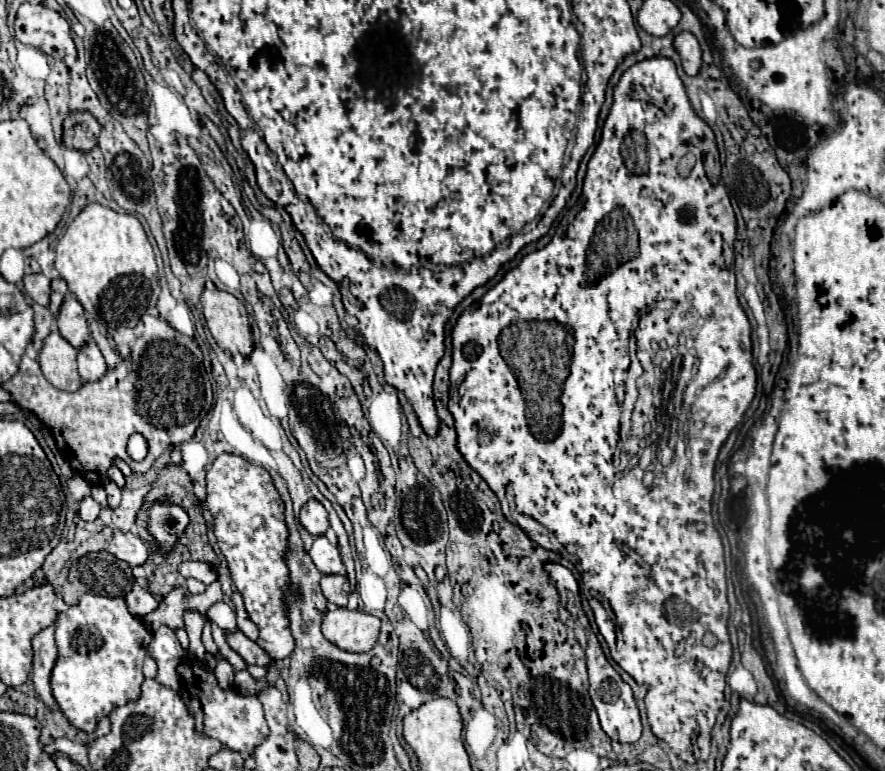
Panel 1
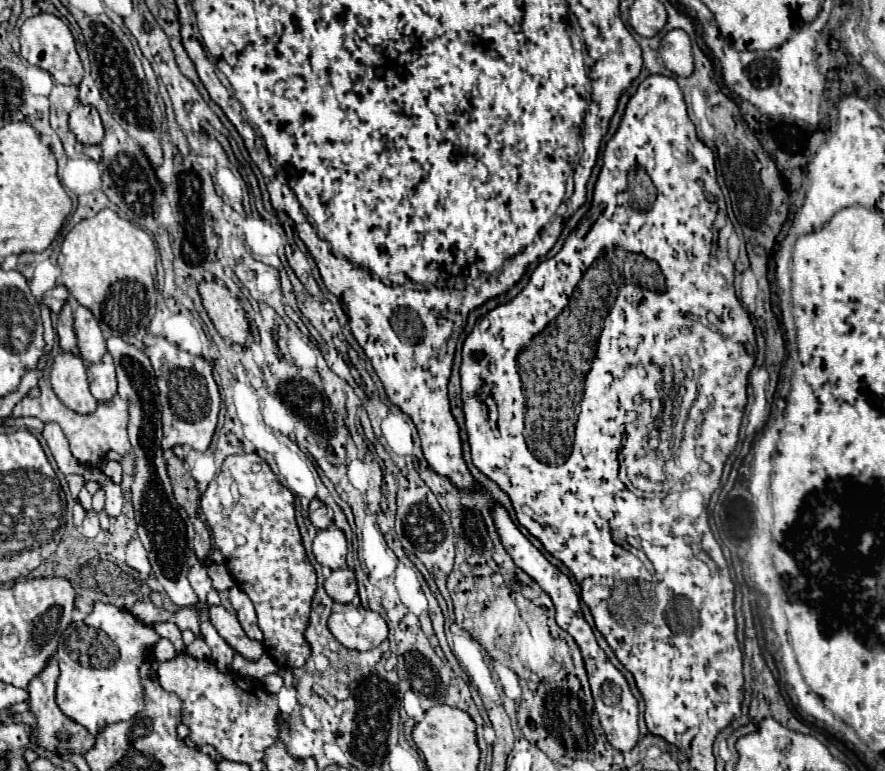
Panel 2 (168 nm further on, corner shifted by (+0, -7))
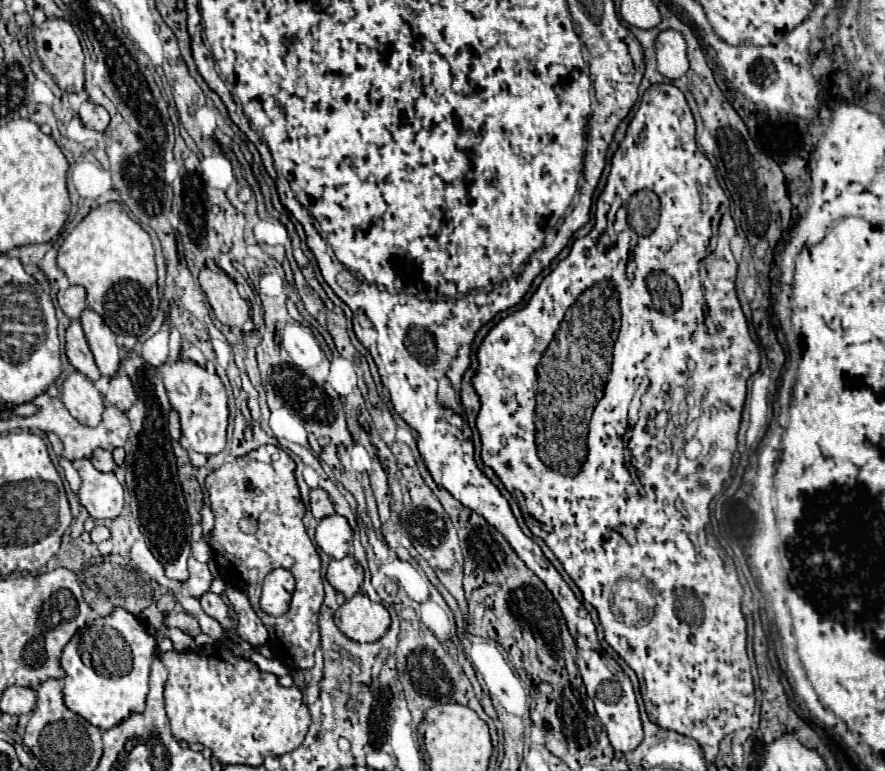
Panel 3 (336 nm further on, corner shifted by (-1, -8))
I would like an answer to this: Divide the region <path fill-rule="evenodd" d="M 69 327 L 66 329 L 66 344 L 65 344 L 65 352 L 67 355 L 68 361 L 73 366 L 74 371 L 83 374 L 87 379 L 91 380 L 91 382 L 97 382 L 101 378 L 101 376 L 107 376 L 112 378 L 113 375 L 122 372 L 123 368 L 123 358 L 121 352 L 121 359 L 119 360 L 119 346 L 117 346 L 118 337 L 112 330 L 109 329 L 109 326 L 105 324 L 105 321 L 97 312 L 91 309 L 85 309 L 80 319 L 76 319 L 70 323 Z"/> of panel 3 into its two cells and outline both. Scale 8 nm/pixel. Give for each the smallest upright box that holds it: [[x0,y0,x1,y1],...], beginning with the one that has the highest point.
[[79,309,122,378],[65,319,102,382]]

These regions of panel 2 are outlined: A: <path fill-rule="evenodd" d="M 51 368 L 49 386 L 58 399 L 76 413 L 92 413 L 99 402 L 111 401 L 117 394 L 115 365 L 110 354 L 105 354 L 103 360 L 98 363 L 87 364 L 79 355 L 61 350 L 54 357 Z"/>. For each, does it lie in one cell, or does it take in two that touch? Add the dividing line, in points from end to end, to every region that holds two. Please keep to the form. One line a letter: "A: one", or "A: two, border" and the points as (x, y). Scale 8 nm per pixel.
A: two, border (86, 363), (84, 370), (89, 391), (98, 402)

